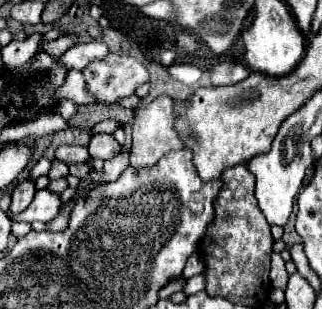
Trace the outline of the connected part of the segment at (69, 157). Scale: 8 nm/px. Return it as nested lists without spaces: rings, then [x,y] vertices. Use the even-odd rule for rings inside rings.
[[[61,145],[57,149],[57,159],[67,165],[69,163],[91,163],[87,147],[79,147],[79,145]]]

